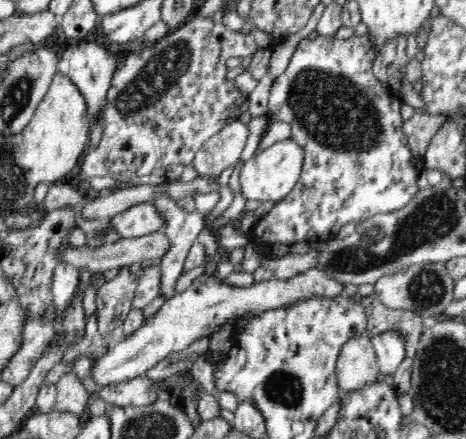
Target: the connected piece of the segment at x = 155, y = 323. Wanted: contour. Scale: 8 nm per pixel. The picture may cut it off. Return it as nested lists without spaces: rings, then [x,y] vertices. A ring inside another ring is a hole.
[[[312,268],[284,280],[270,279],[250,287],[233,287],[224,284],[216,275],[203,273],[182,293],[176,293],[170,300],[165,300],[160,309],[144,321],[141,328],[128,336],[124,342],[106,352],[90,366],[90,377],[99,386],[113,385],[146,375],[150,368],[162,362],[170,352],[186,352],[189,346],[202,337],[211,337],[226,322],[235,324],[246,312],[250,316],[260,316],[266,310],[278,306],[288,306],[302,302],[306,298],[336,298],[343,294],[344,284],[330,278],[326,272]]]

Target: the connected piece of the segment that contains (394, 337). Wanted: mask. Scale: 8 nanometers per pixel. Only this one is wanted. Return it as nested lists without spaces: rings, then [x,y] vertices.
[[[392,330],[371,338],[375,355],[382,374],[393,374],[406,356],[407,342],[398,332]]]

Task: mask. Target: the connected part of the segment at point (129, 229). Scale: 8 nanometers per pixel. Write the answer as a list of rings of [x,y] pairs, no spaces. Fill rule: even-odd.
[[[151,202],[136,204],[108,220],[122,238],[139,238],[166,228],[164,219],[160,217],[160,213]]]

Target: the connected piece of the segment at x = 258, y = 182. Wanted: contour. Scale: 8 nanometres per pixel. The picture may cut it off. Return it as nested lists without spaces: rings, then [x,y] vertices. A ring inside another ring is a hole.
[[[291,138],[278,141],[244,162],[240,174],[240,191],[246,201],[256,200],[262,203],[278,203],[294,189],[301,175],[304,150]]]

